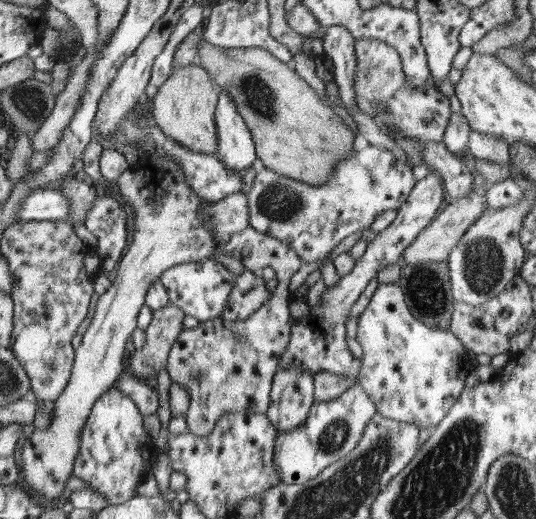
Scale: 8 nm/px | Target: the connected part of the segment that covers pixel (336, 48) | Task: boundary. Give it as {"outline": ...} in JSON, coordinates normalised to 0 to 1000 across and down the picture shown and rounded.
{"outline":[[[621,48],[608,52],[603,71],[604,102],[623,121],[623,154],[632,168],[632,183],[644,208],[659,214],[674,214],[666,208],[660,189],[659,160],[662,160],[662,133],[666,133],[666,112],[662,112],[662,79],[647,52]]]}

